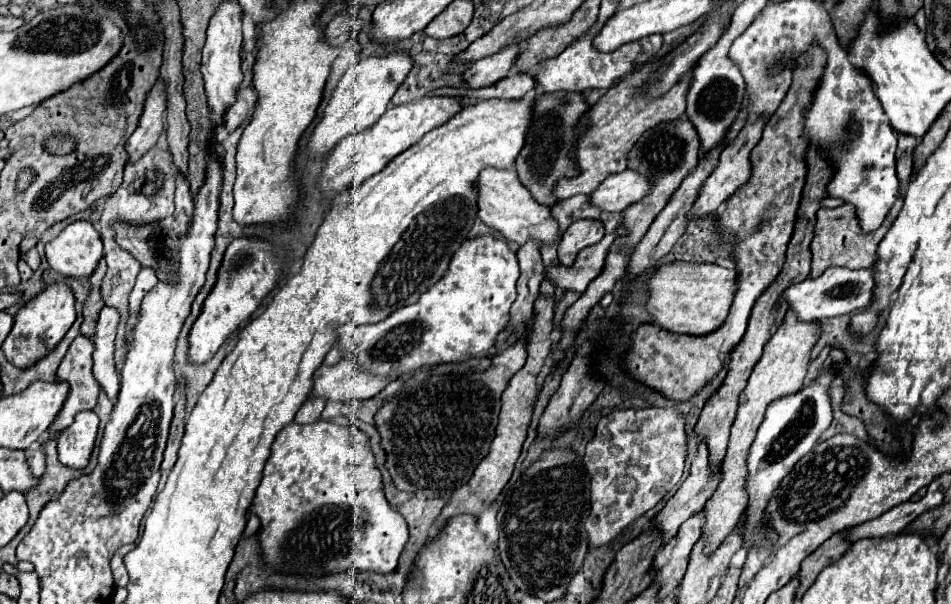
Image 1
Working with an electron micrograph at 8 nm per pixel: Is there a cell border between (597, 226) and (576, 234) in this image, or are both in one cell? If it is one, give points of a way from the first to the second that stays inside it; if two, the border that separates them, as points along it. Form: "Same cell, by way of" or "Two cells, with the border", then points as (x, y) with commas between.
Same cell, by way of (592, 223)

